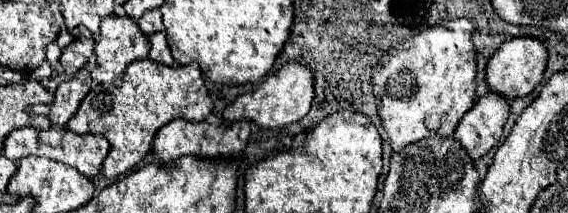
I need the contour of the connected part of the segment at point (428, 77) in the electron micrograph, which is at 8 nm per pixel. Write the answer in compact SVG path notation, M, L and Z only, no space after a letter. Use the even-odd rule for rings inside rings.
M453 18L429 26L417 36L405 38L397 46L389 48L379 64L375 64L371 84L391 148L401 152L407 144L429 136L425 118L431 114L441 118L441 134L451 136L463 114L475 104L475 74L477 48L473 44L473 24L467 18Z

